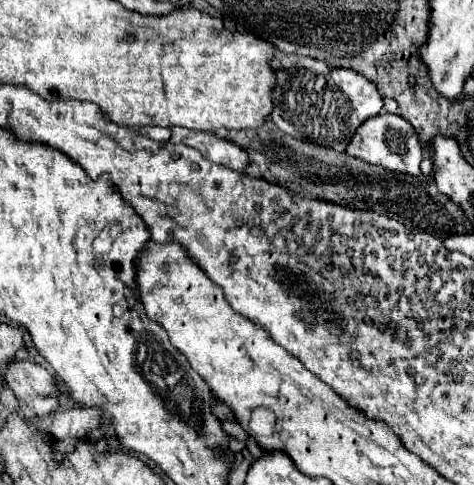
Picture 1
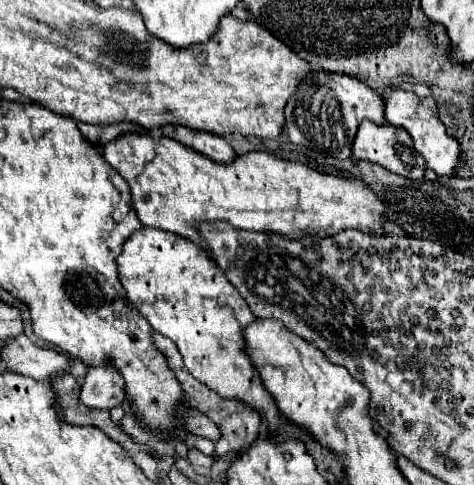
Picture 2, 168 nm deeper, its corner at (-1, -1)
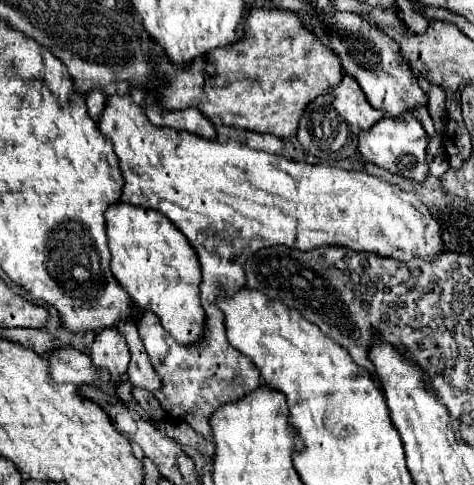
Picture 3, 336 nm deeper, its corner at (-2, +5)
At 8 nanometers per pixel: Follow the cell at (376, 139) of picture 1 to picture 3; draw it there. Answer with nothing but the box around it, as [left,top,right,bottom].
[358,112,428,182]

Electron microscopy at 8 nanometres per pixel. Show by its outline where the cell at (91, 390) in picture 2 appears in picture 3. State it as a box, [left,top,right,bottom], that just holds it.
[90,328,130,380]

